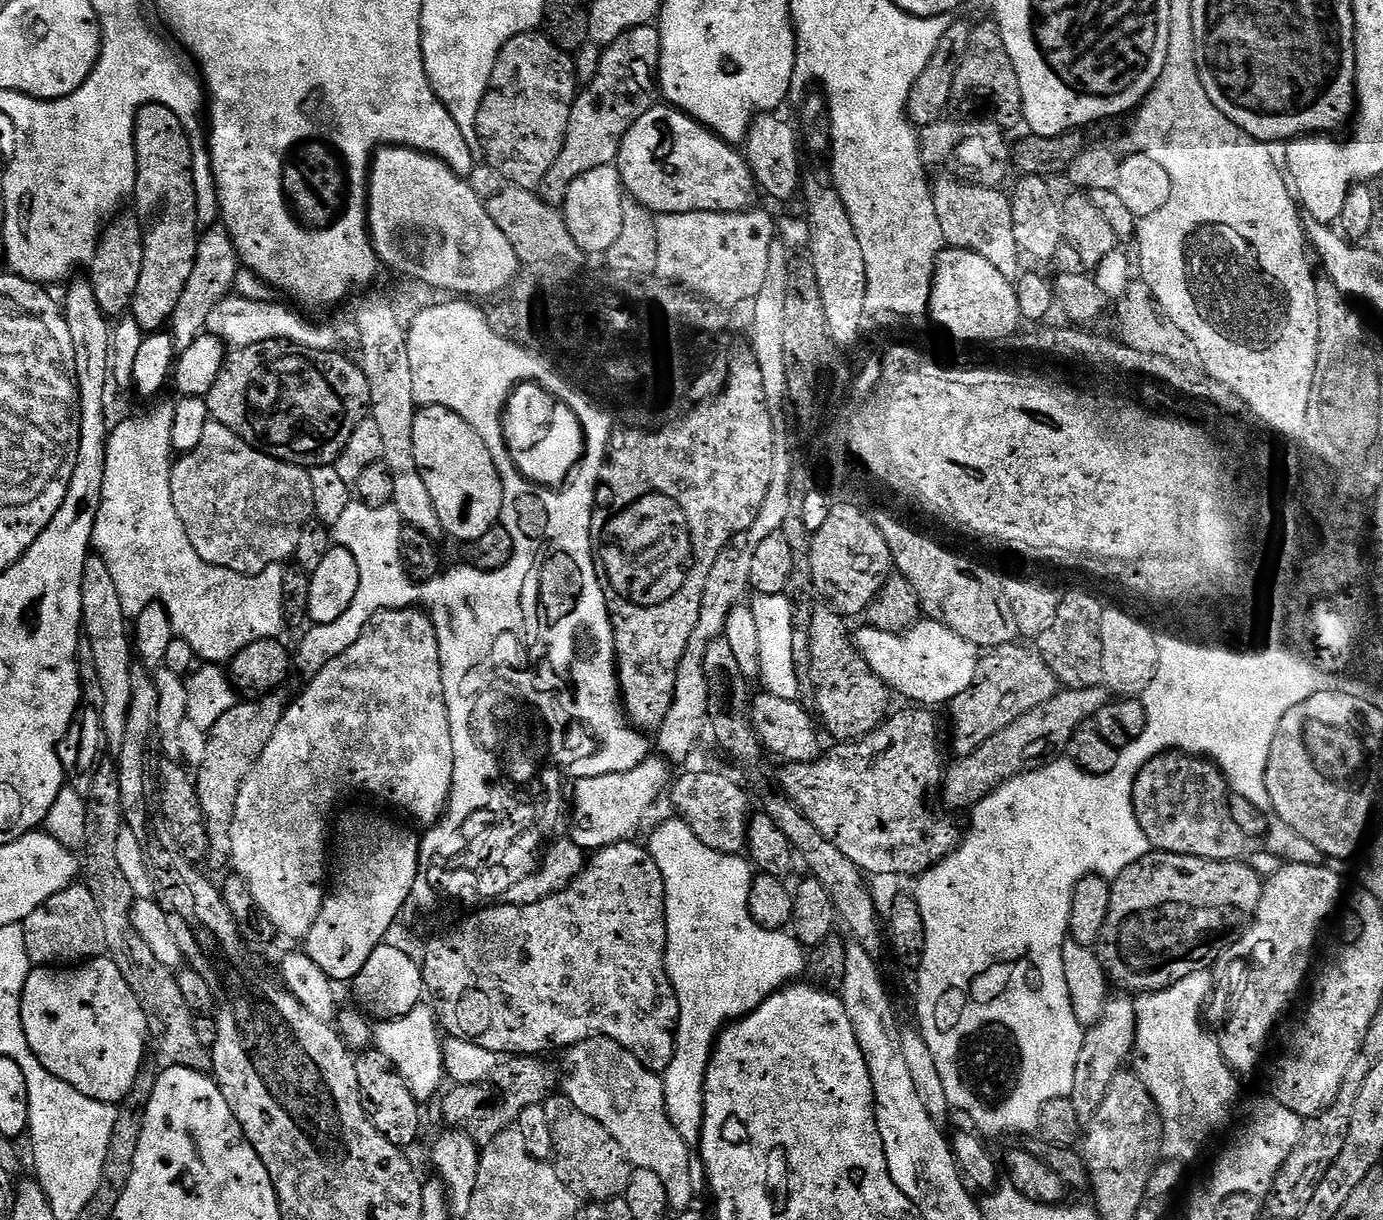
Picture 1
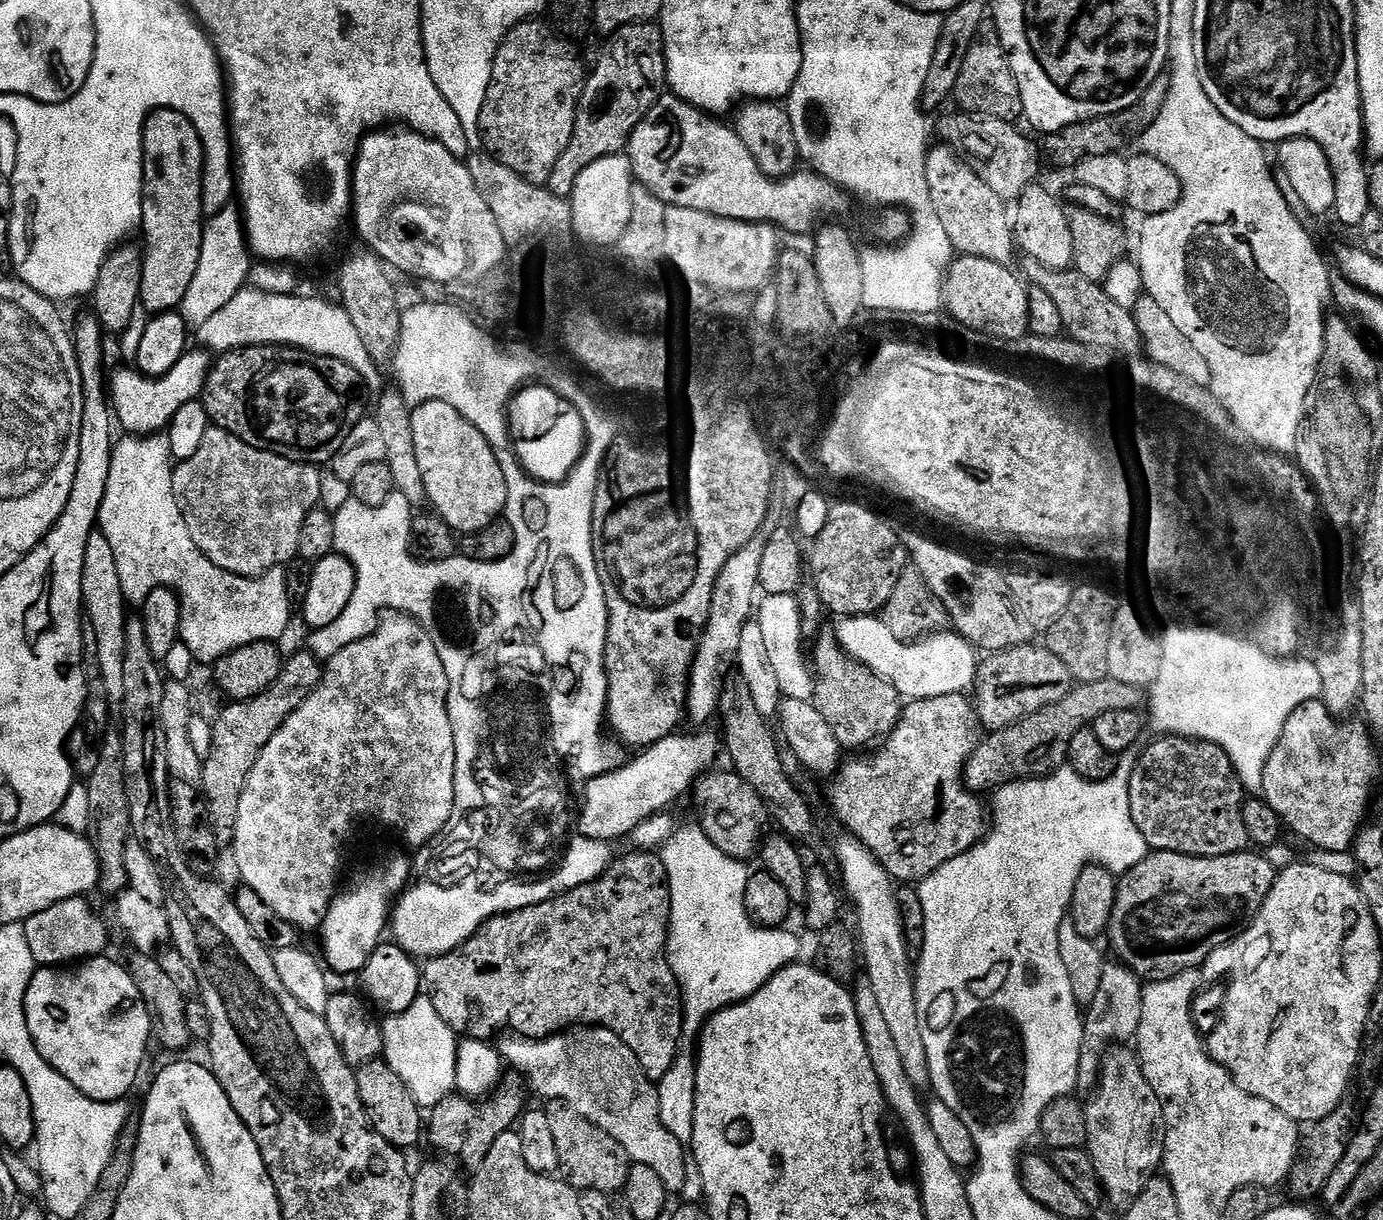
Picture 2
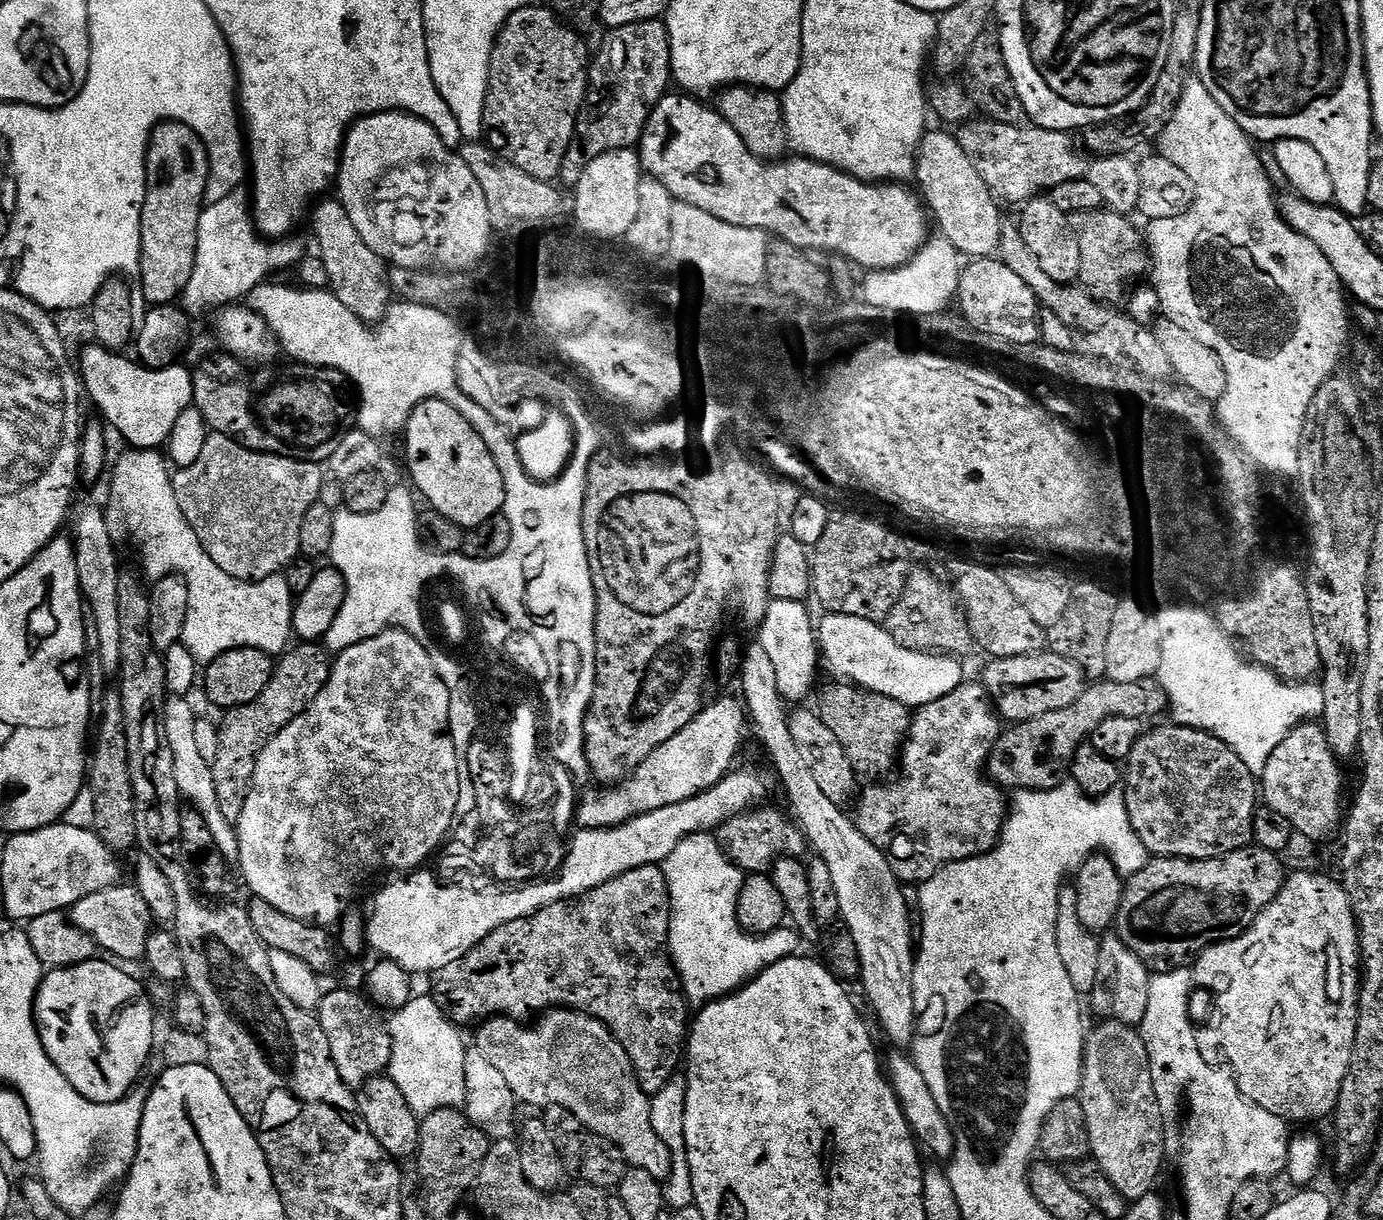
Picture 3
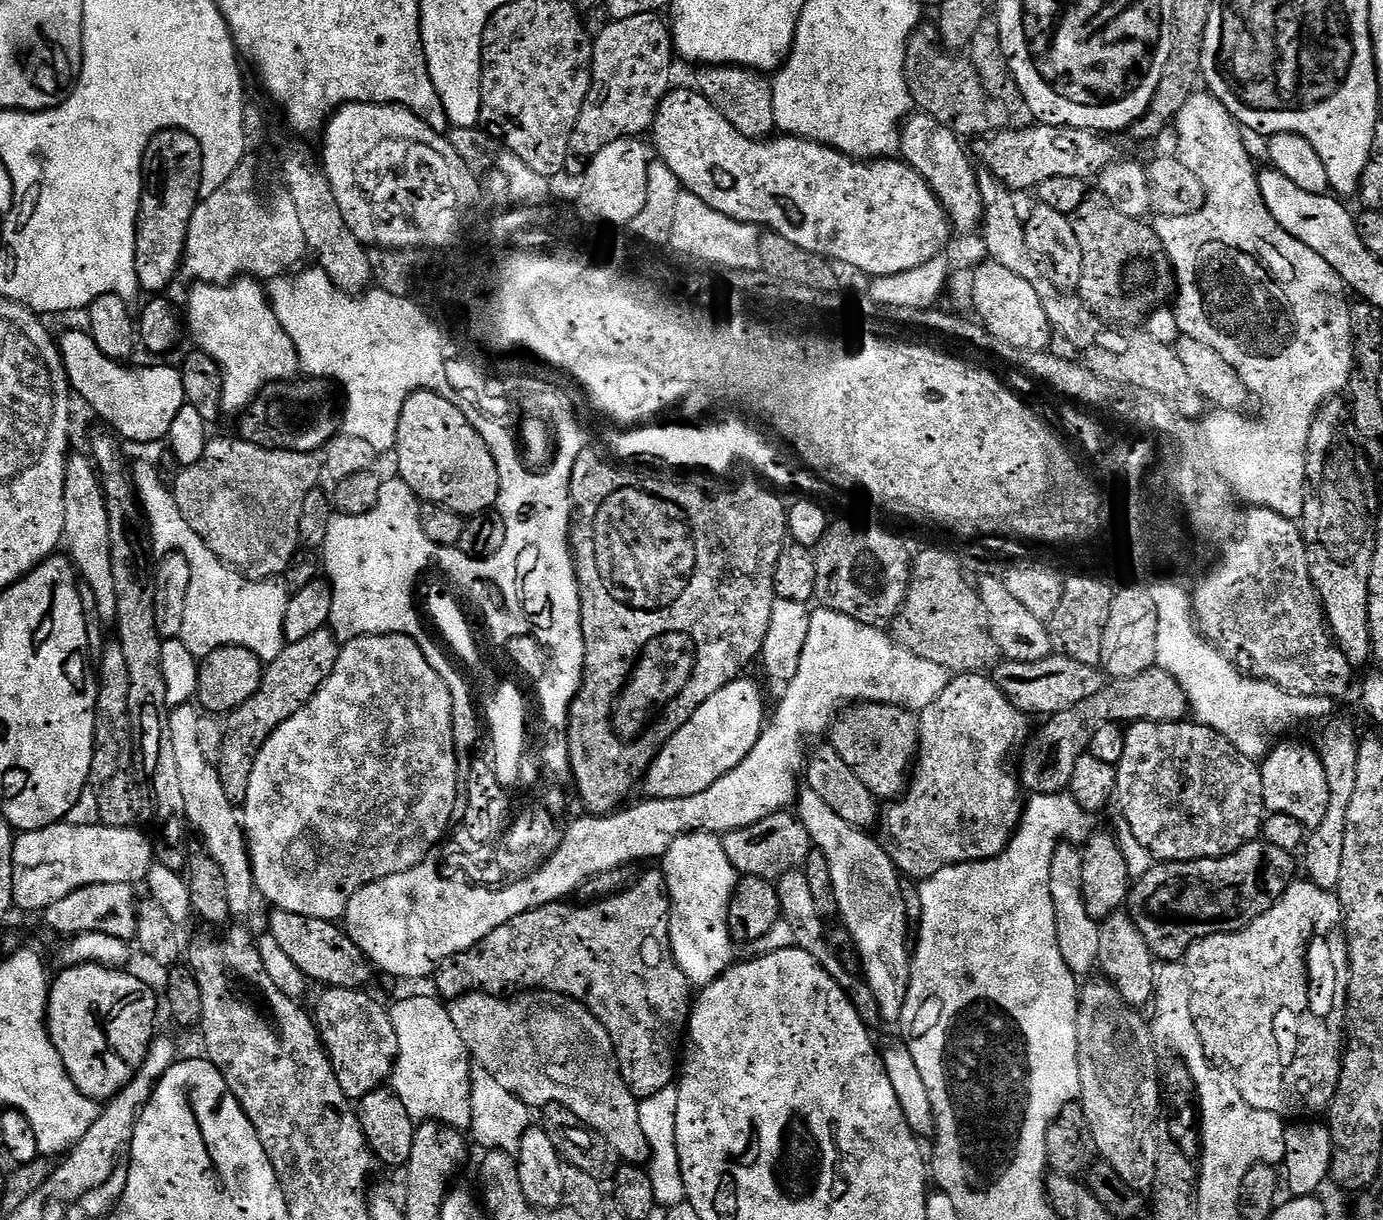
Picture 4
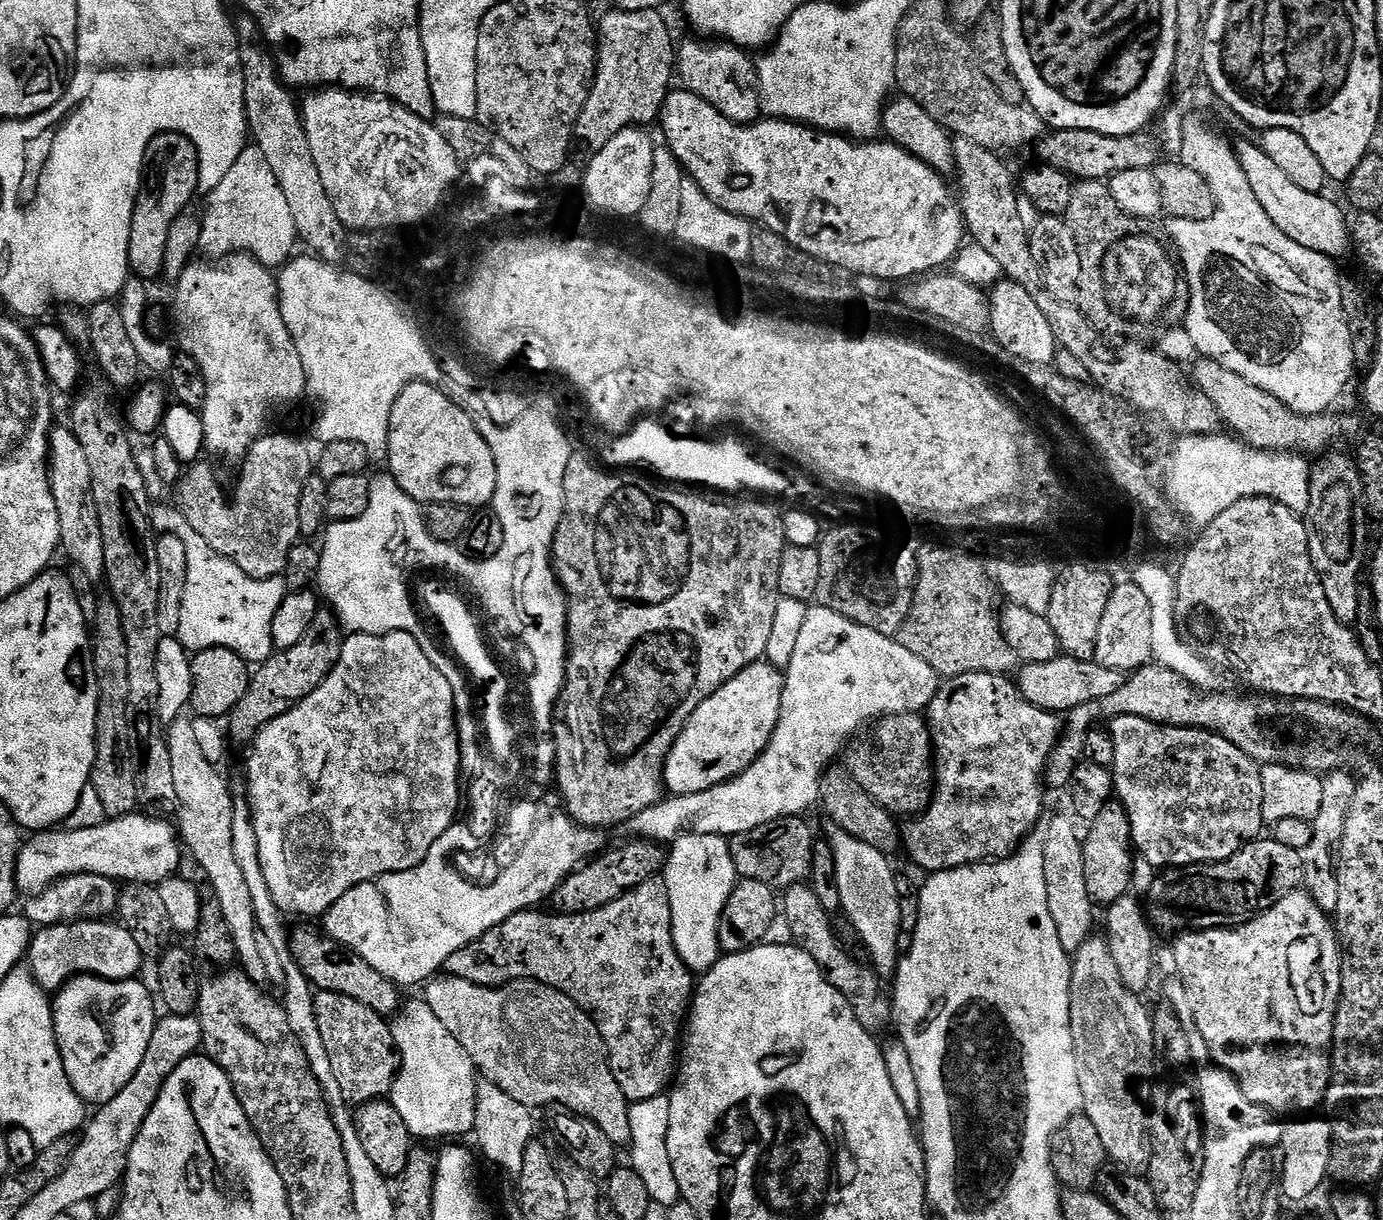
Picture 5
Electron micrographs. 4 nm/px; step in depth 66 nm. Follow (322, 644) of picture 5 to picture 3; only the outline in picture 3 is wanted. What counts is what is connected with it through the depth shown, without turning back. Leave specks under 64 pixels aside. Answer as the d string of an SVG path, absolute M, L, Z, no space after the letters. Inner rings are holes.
M300 642L297 645L275 661L266 690L262 690L254 702L227 709L223 713L224 721L219 721L218 754L214 754L210 763L214 790L218 792L218 806L222 806L222 814L230 821L239 820L242 806L246 806L256 758L286 725L294 722L294 718L298 718L314 702L314 698L318 698L332 673L333 661L319 643Z

